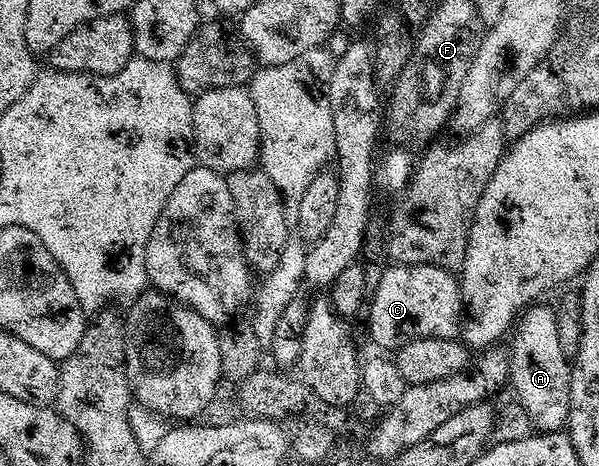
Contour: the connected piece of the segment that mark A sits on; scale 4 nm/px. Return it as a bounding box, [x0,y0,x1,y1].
[508,303,570,433]

